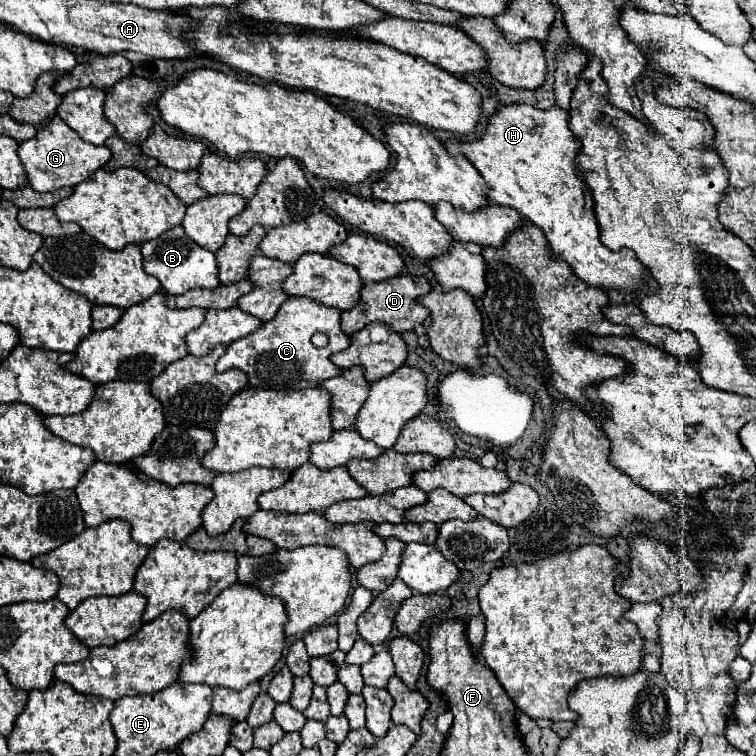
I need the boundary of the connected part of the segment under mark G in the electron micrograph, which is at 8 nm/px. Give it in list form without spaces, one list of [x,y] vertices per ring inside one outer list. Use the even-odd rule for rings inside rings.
[[[56,116],[46,128],[40,128],[32,140],[20,144],[18,156],[26,168],[30,186],[38,192],[52,192],[64,186],[76,186],[86,180],[92,172],[96,172],[110,160],[110,150],[106,146],[92,146],[90,142],[84,142],[70,126],[66,126]]]

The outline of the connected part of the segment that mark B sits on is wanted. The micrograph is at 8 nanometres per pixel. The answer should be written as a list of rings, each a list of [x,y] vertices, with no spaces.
[[[176,226],[164,234],[160,234],[156,240],[148,240],[142,246],[144,256],[144,270],[152,276],[156,276],[168,294],[184,294],[190,288],[216,288],[220,286],[218,274],[216,274],[216,256],[196,242],[192,242],[182,226]]]

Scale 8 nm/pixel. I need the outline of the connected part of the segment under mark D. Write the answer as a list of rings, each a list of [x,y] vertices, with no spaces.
[[[402,274],[402,276],[396,276],[396,278],[390,278],[390,280],[384,280],[384,282],[370,282],[370,284],[364,284],[362,288],[362,294],[360,294],[360,302],[352,308],[352,310],[346,310],[342,312],[342,330],[352,336],[354,332],[362,330],[364,326],[368,326],[370,322],[386,322],[392,330],[396,332],[410,332],[414,330],[418,324],[422,324],[426,318],[428,318],[428,310],[416,310],[418,308],[418,298],[428,294],[432,290],[430,286],[430,280],[424,278],[424,276],[408,276],[408,274]]]

